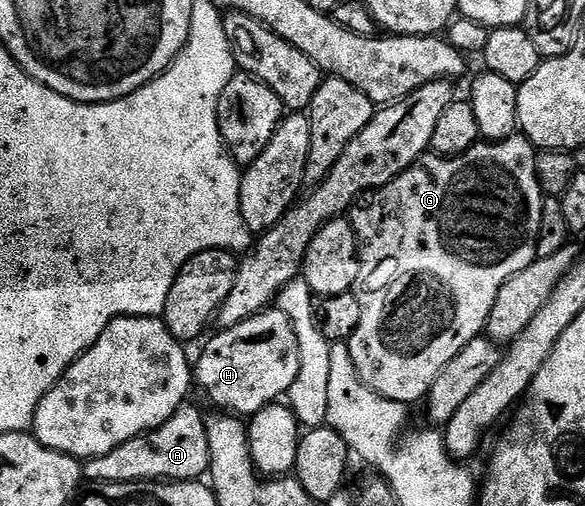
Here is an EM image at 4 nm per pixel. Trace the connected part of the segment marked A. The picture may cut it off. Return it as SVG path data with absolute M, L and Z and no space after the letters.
M193 403L180 406L166 423L140 437L114 447L101 457L89 457L83 462L82 477L85 482L97 485L130 483L131 481L154 481L157 483L179 483L200 481L207 474L210 445L207 443L205 414Z

